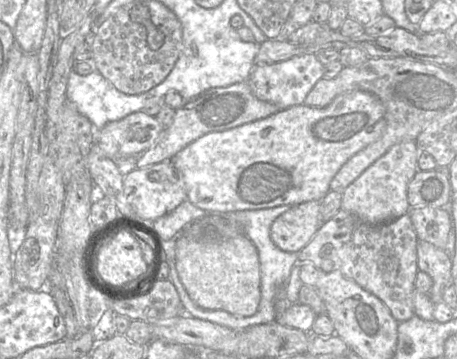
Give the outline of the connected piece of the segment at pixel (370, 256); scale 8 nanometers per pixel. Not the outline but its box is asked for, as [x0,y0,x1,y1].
[297,209,417,322]

